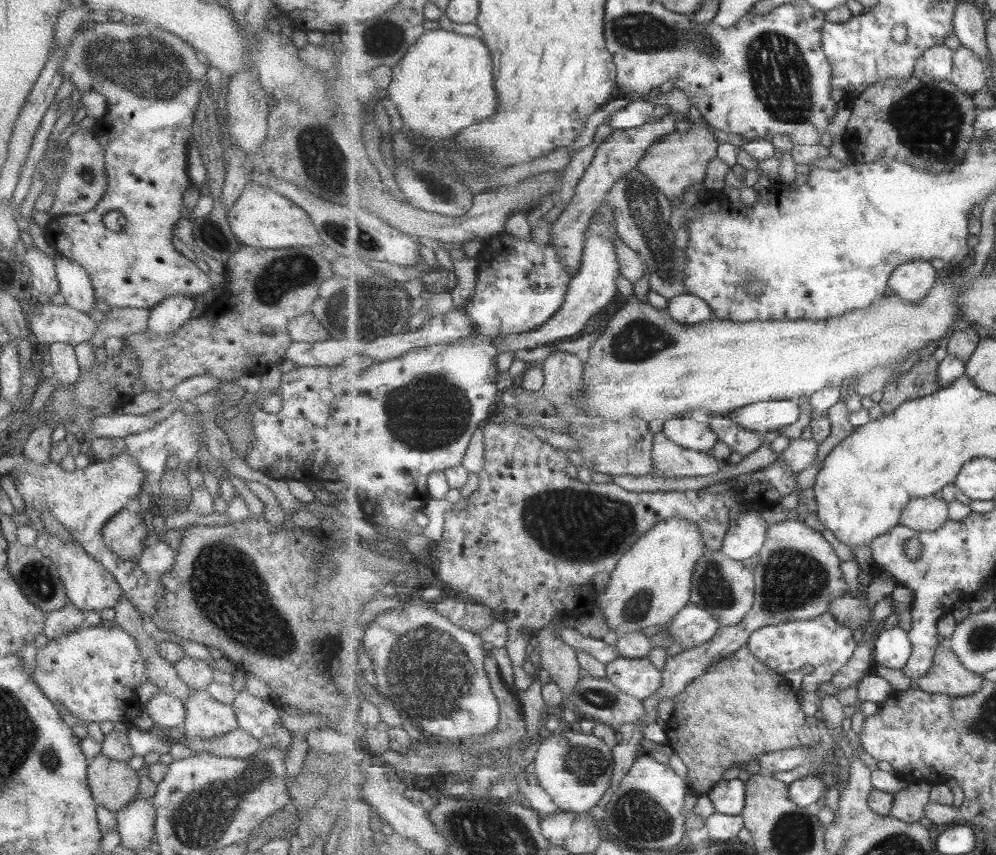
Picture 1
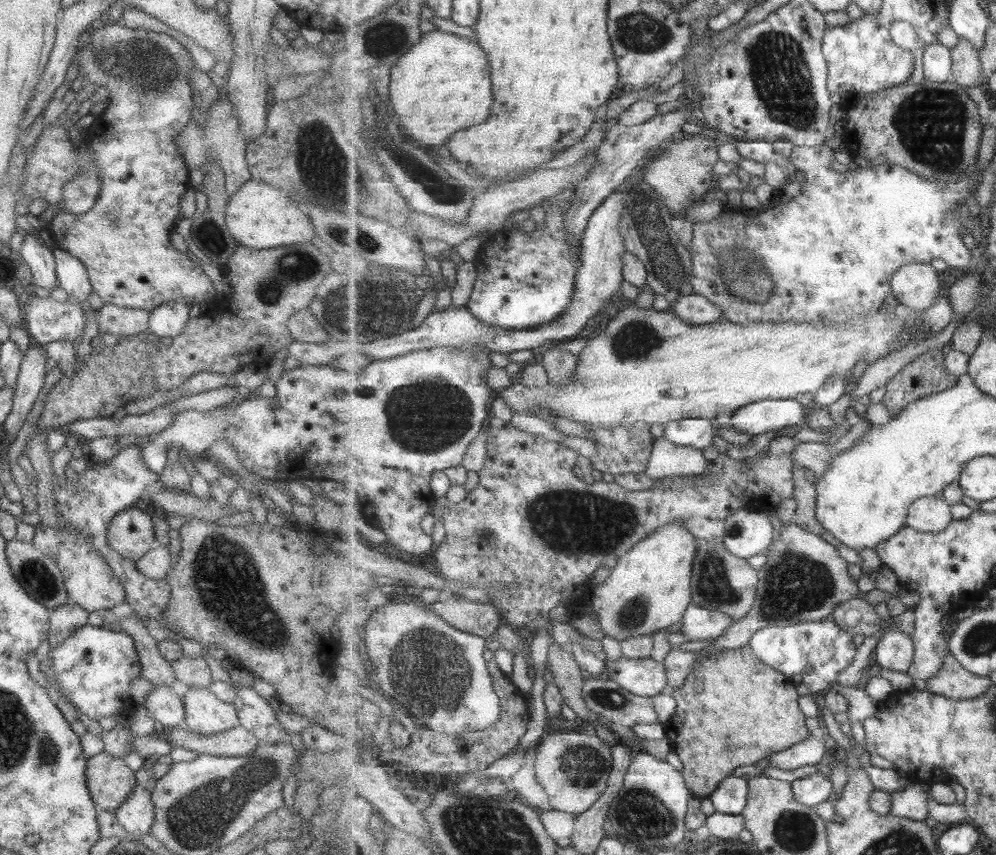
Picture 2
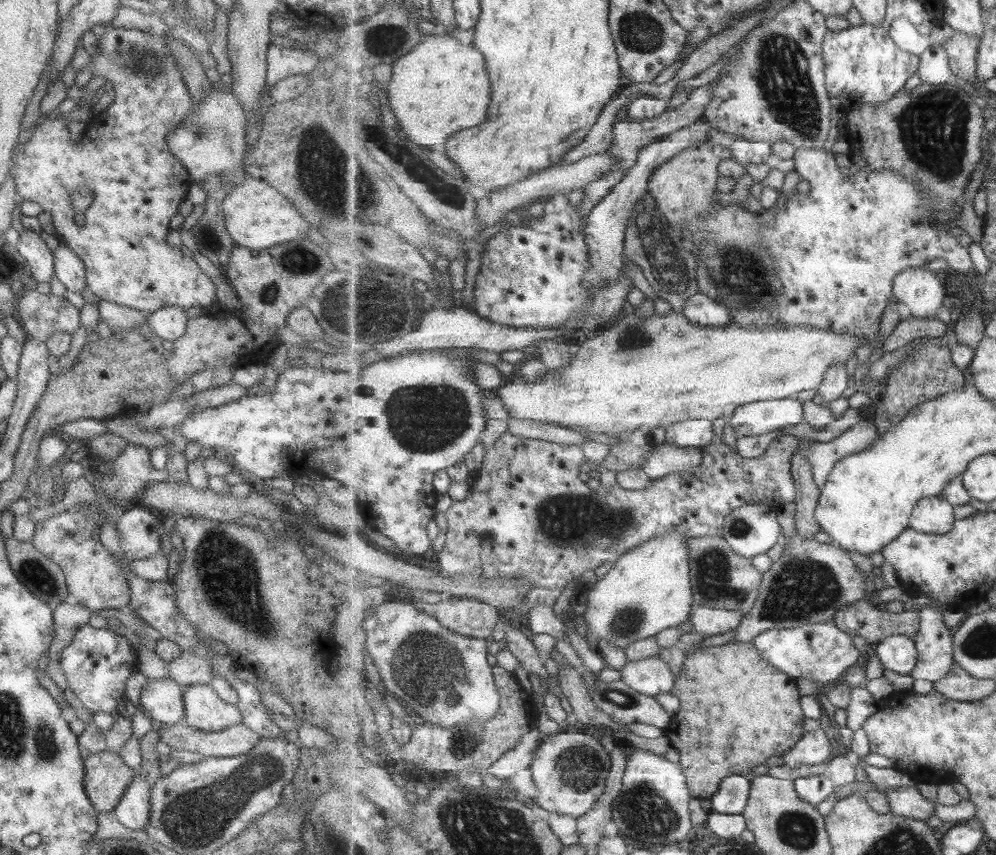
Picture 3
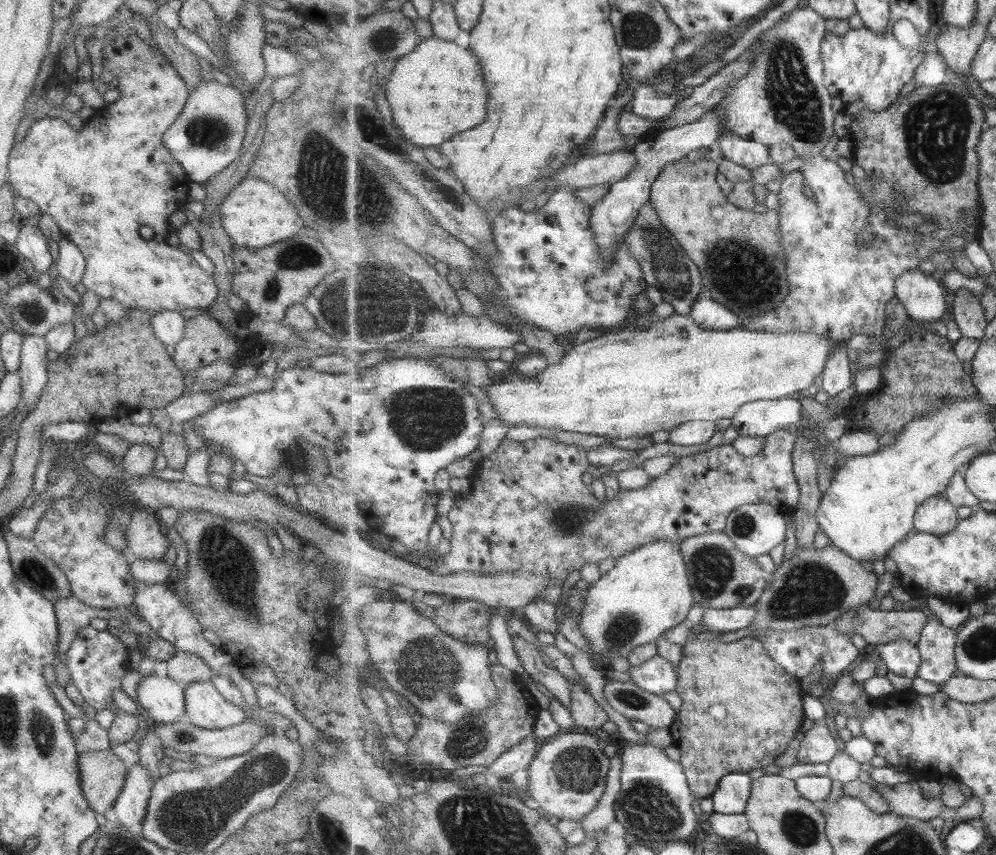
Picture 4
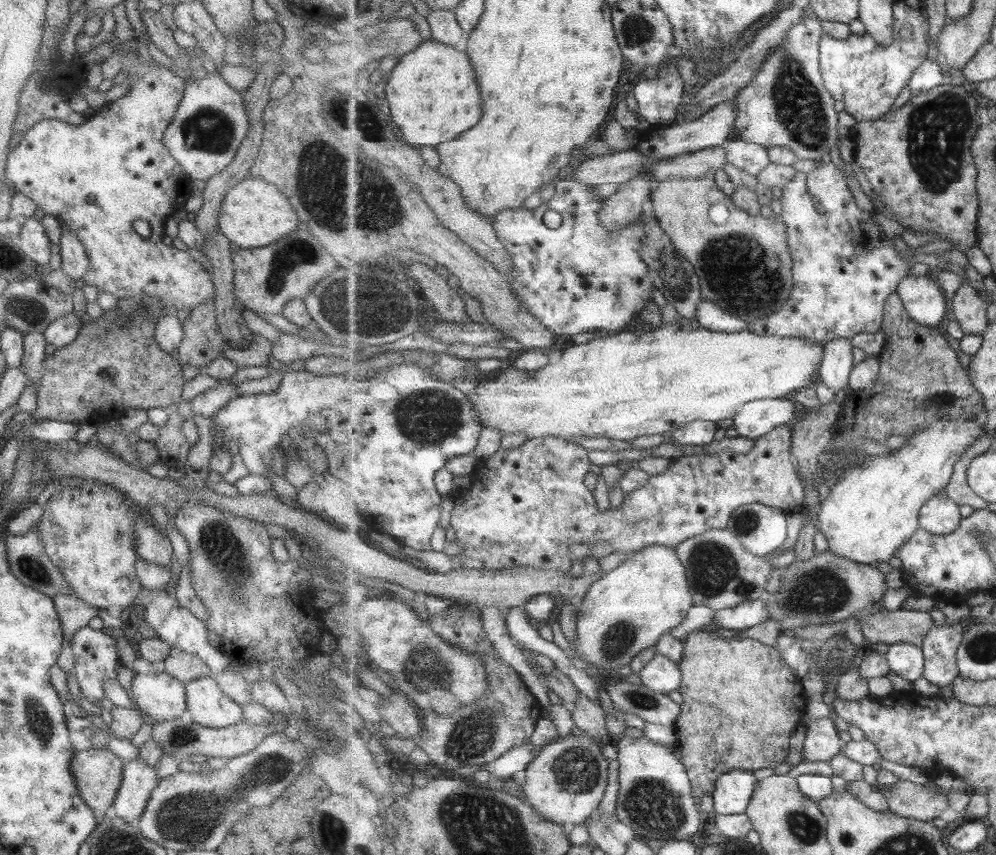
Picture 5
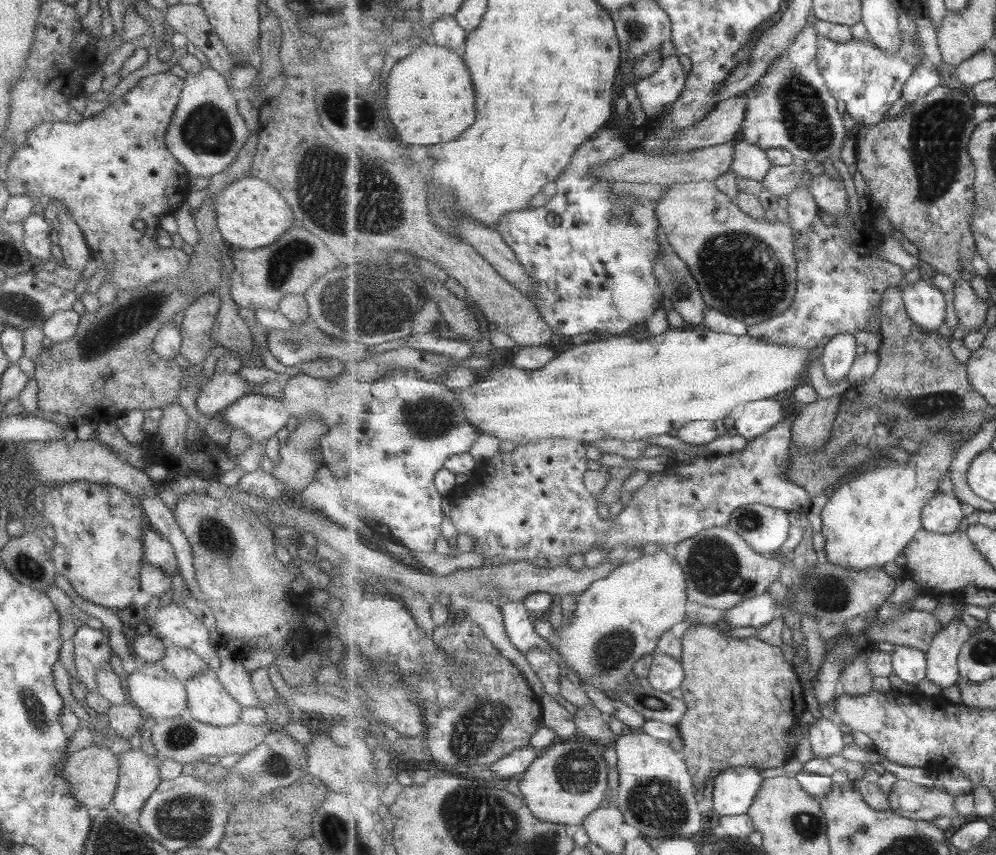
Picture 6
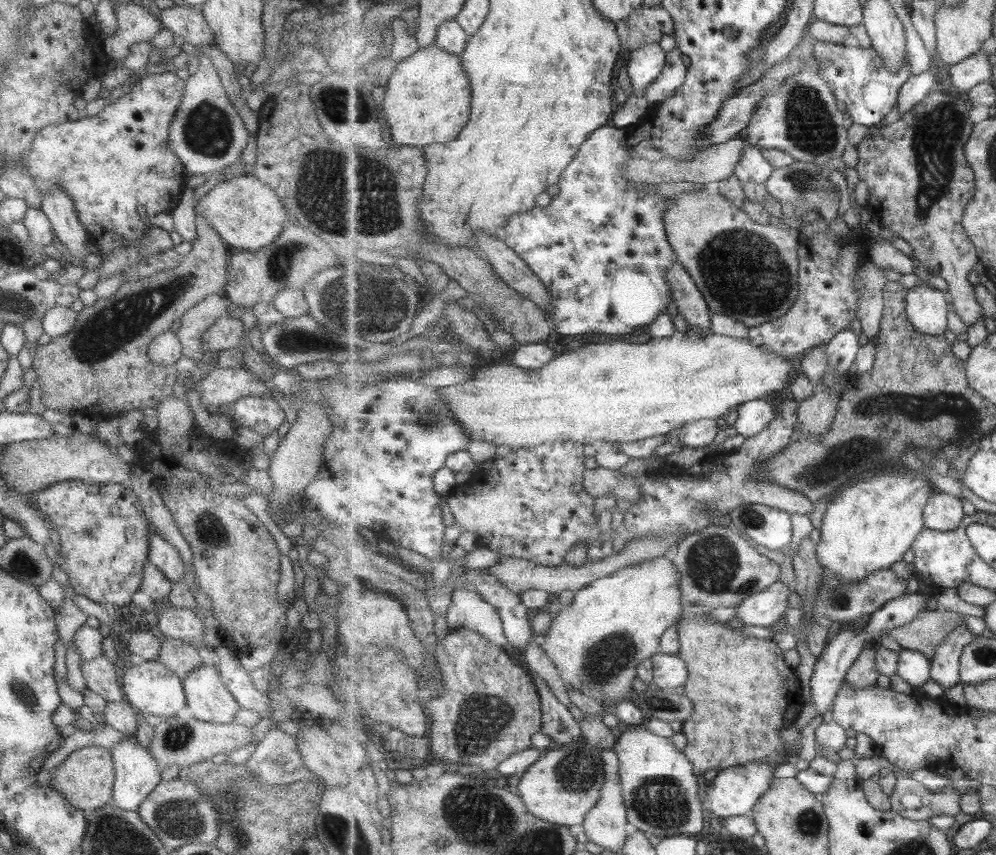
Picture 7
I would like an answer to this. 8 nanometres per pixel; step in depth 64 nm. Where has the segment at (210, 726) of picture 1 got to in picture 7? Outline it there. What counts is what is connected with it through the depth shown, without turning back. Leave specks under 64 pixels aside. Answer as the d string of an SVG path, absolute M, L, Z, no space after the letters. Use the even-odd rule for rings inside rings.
M201 665L193 668L181 679L183 693L187 698L187 706L193 716L203 722L233 722L235 711L240 707L223 686L216 666Z

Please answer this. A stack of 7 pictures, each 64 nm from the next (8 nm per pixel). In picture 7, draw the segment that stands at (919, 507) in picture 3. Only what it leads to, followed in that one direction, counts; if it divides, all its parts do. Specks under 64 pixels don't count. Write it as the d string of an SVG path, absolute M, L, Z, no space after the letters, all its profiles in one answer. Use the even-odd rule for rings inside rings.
M934 492L924 512L926 526L935 530L957 530L966 517L964 501L955 495Z

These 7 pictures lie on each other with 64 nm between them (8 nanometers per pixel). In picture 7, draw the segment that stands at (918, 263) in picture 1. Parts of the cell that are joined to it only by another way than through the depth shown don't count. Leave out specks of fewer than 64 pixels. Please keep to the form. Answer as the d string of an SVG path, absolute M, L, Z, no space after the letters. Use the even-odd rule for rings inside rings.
M923 281L909 289L907 312L911 325L925 335L943 335L947 330L949 304L945 300L945 291L927 286Z

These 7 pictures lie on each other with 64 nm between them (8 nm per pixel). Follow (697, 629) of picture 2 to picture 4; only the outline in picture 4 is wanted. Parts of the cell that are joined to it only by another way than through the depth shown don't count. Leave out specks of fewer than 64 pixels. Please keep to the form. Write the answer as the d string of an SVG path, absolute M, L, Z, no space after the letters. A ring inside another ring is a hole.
M757 604L750 607L740 606L728 609L706 609L703 625L708 631L721 633L735 632L752 626L752 622L758 614Z

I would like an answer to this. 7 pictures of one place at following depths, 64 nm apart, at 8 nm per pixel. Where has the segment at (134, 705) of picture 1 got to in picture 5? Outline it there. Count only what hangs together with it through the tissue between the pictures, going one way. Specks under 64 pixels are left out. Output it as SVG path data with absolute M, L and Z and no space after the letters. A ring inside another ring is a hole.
M85 625L73 633L70 645L71 652L73 652L73 674L77 684L79 684L80 693L87 702L99 704L98 701L103 697L105 698L102 682L105 682L105 680L116 680L118 665L122 666L119 656L117 656L115 643L101 629L97 630Z

